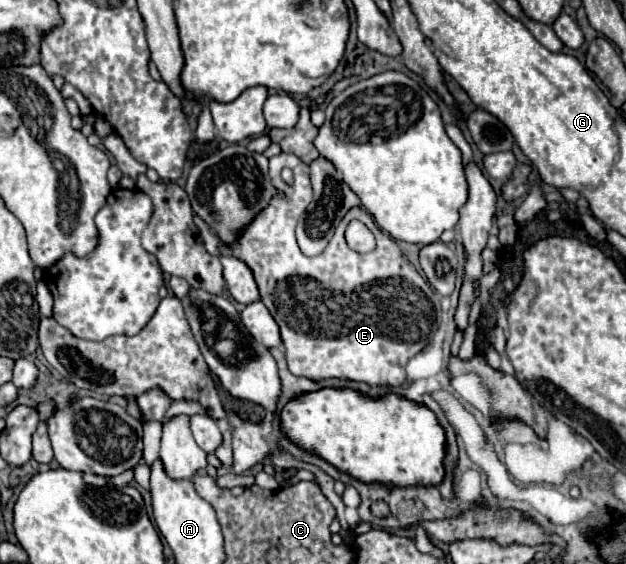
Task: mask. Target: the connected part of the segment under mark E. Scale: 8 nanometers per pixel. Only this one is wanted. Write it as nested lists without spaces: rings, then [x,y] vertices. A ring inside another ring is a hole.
[[[282,152],[270,158],[272,182],[284,182],[280,178],[284,166],[294,172],[294,182],[286,184],[286,198],[272,198],[270,204],[242,228],[234,242],[220,242],[220,254],[236,256],[252,270],[260,300],[280,326],[282,346],[292,374],[312,380],[362,380],[370,386],[404,384],[406,362],[426,348],[438,330],[442,312],[438,310],[440,294],[416,272],[398,244],[384,234],[374,218],[362,208],[348,210],[338,224],[332,242],[320,256],[304,256],[296,242],[294,228],[300,212],[304,212],[312,200],[310,170],[298,156]],[[350,220],[360,220],[368,226],[376,236],[376,250],[358,254],[348,248],[344,230]],[[388,280],[404,284],[384,284]]]

